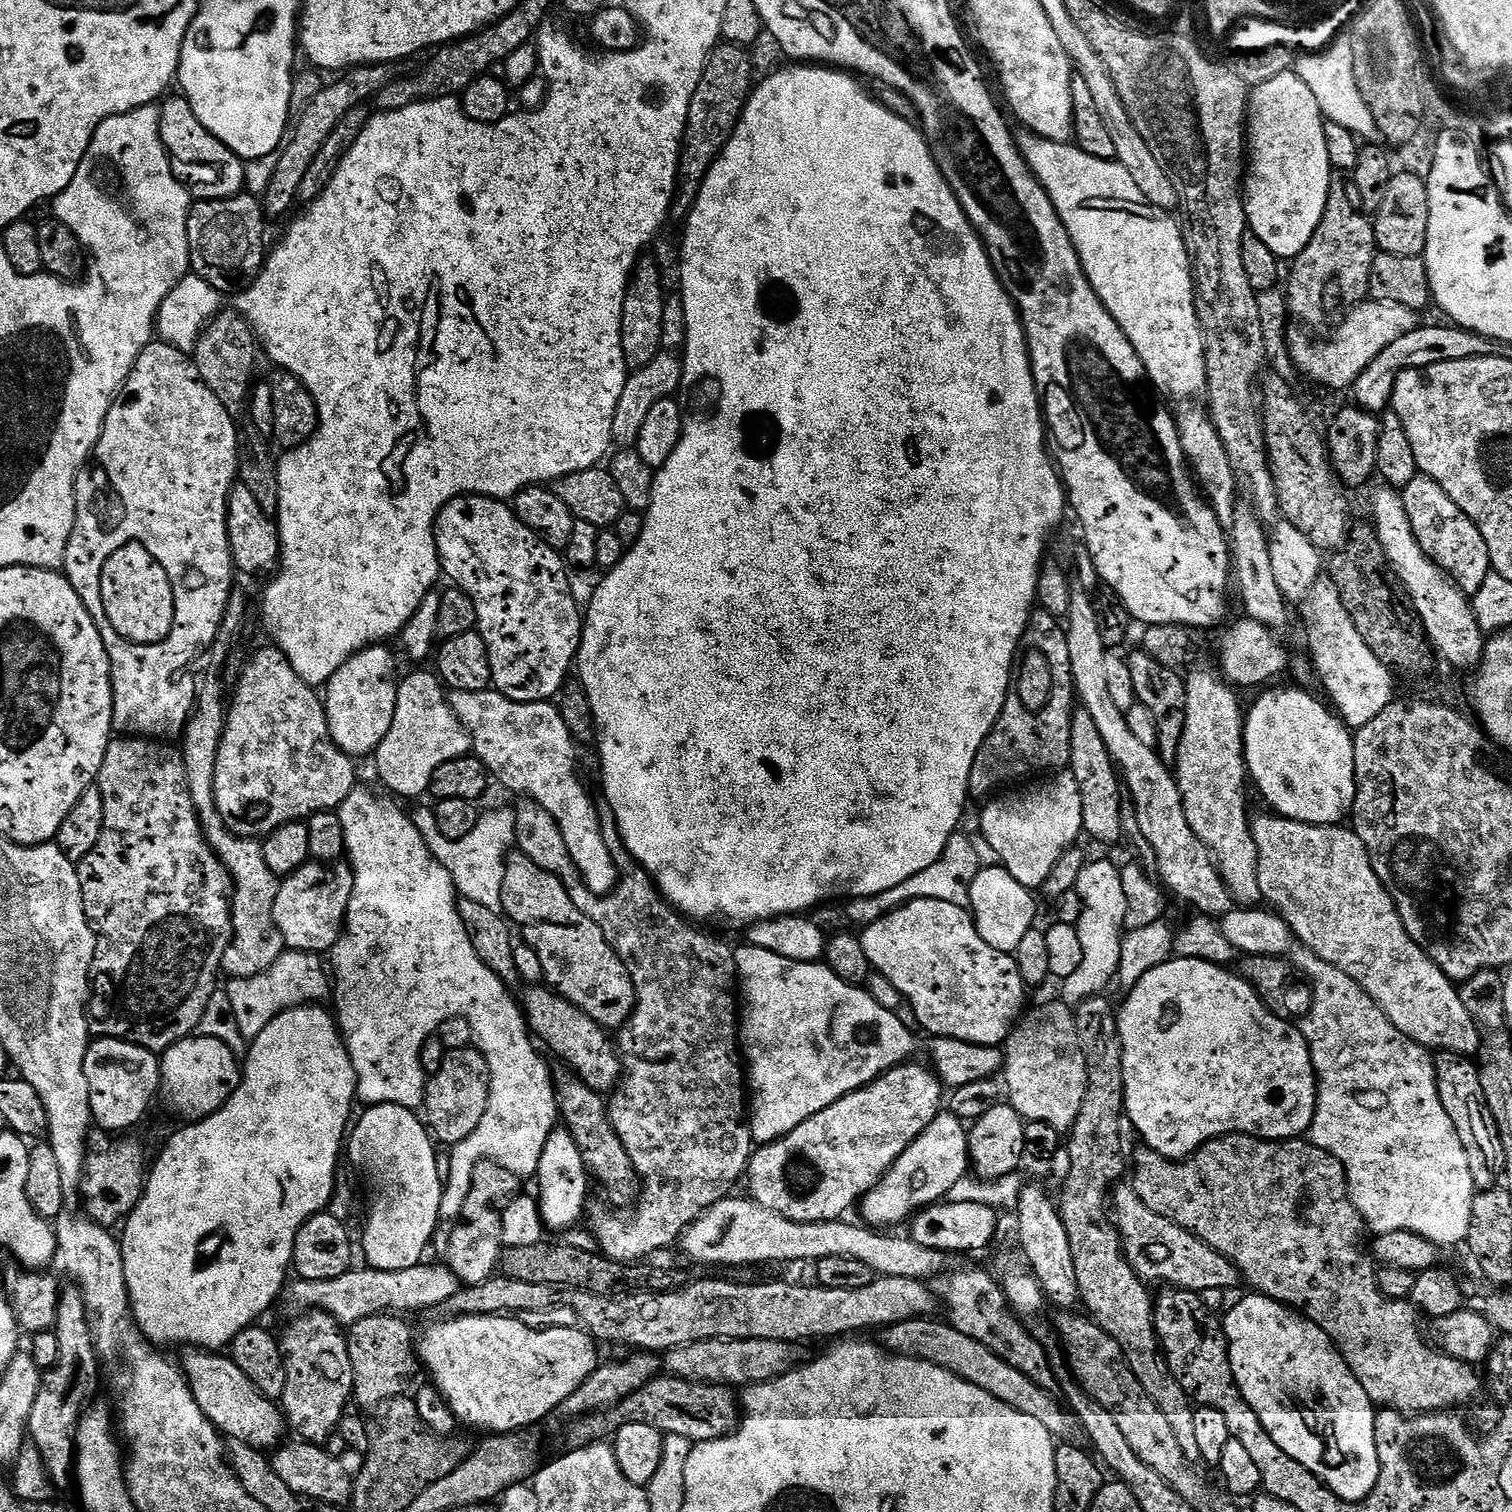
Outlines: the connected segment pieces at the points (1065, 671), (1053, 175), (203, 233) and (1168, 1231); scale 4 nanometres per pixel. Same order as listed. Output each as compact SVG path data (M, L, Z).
M1037 607L1028 620L1026 640L1033 649L1044 654L1050 664L1053 679L1050 700L1040 712L1031 712L1015 694L1009 695L986 742L982 742L978 750L978 758L974 758L974 766L970 766L969 797L991 797L1000 790L995 788L1000 788L1019 776L1028 776L1031 772L1051 773L1053 770L1068 768L1072 714L1078 707L1078 701L1070 670L1070 646L1065 625L1054 614Z
M1021 127L1015 133L1028 169L1054 202L1060 221L1072 239L1080 256L1086 278L1098 298L1110 310L1114 322L1122 326L1126 338L1138 350L1148 379L1157 389L1165 388L1172 396L1196 396L1208 387L1206 358L1204 357L1204 331L1200 329L1196 313L1194 269L1190 263L1185 233L1180 233L1171 211L1148 203L1146 194L1138 190L1130 173L1115 160L1094 158L1075 143L1060 143L1041 139L1029 128Z
M241 194L239 196L231 196L225 200L202 200L192 205L192 212L188 215L188 241L190 242L190 268L198 278L202 278L206 282L210 282L210 286L214 286L214 290L218 290L221 294L239 294L248 288L259 276L261 268L264 267L266 259L266 247L264 248L264 220L266 221L266 213L262 207L261 201L256 200L249 194Z
M1120 1182L1115 1185L1110 1196L1110 1212L1114 1217L1116 1228L1120 1231L1120 1241L1124 1244L1125 1258L1128 1259L1130 1266L1141 1280L1149 1285L1155 1286L1161 1280L1161 1285L1201 1294L1206 1290L1218 1290L1219 1288L1231 1290L1242 1284L1241 1274L1232 1261L1227 1260L1222 1254L1218 1254L1193 1232L1187 1232L1182 1226L1170 1222L1170 1218L1162 1218L1162 1214L1154 1214L1154 1210L1150 1210L1150 1206L1146 1206L1146 1202L1142 1202L1142 1198L1138 1198L1131 1183Z

